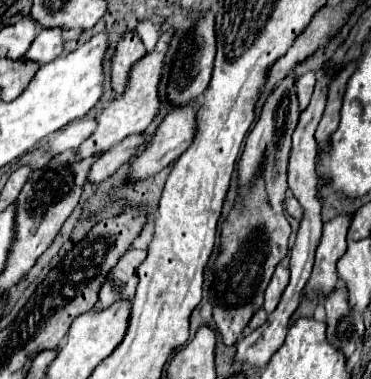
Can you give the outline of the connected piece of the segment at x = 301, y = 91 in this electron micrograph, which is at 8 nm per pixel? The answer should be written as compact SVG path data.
M308 71L304 73L298 83L296 83L296 89L298 89L298 101L300 101L300 109L304 111L310 103L310 97L312 97L312 91L314 91L314 83L316 83L316 73L314 71Z

